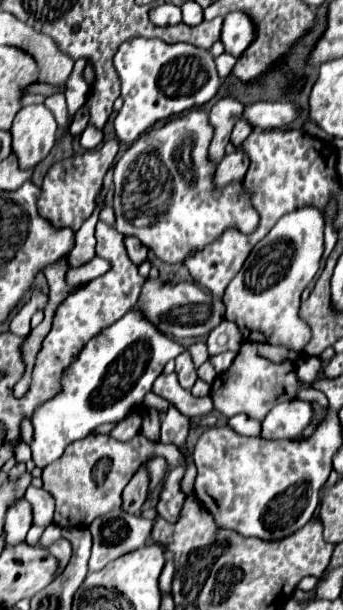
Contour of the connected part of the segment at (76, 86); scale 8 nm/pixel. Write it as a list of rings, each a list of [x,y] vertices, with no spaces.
[[[85,58],[75,61],[73,72],[66,82],[66,91],[64,94],[71,119],[73,119],[74,114],[79,108],[86,103],[87,95],[90,92],[90,86],[83,78],[83,70],[86,63],[87,60]]]

